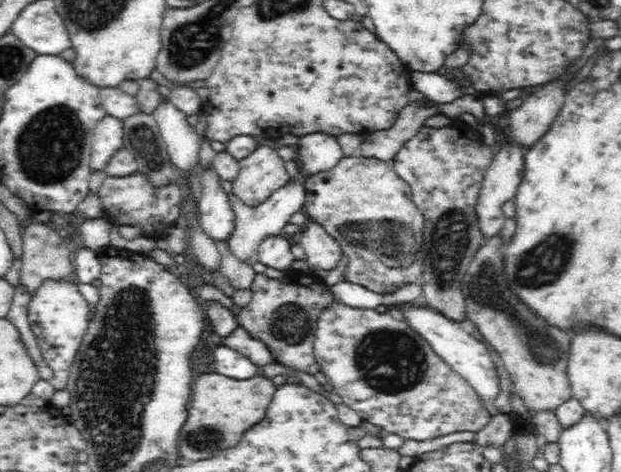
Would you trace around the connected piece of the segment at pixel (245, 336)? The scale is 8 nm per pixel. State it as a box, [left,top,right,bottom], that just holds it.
[221,326,276,367]

